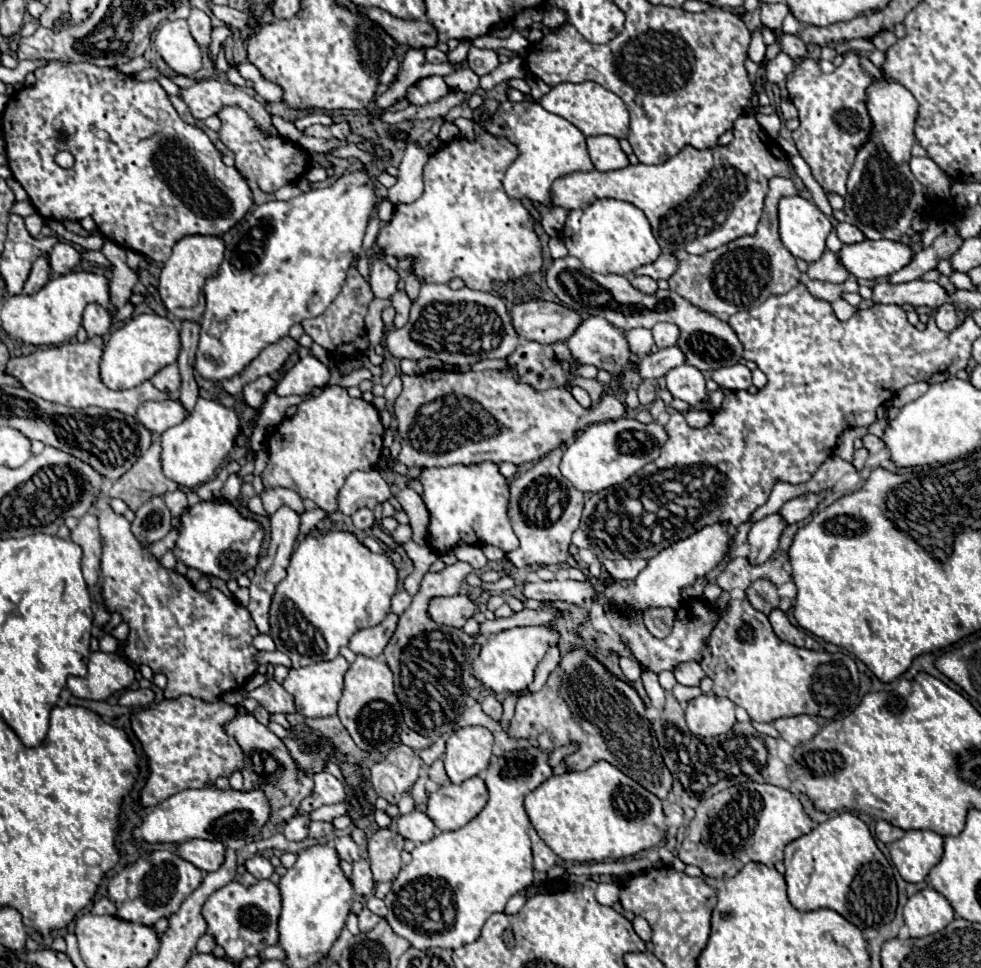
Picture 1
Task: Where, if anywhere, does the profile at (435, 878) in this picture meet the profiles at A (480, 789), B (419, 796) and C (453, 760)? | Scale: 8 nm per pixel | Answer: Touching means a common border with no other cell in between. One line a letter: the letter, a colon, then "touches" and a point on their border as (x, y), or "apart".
A: touches (477, 814)
B: apart
C: touches (485, 768)

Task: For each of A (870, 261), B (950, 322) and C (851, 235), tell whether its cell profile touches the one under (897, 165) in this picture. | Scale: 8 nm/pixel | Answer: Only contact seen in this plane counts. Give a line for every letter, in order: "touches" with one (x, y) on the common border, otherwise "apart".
A: touches (882, 239)
B: apart
C: touches (856, 227)

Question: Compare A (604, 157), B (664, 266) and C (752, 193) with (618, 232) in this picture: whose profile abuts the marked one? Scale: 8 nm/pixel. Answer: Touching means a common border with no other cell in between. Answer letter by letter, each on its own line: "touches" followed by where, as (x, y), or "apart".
A: apart
B: touches (647, 264)
C: touches (635, 207)

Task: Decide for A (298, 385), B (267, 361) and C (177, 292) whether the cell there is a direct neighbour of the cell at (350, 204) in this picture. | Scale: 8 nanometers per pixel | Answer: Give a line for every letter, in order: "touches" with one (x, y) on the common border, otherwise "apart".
A: apart
B: touches (261, 351)
C: touches (212, 276)

